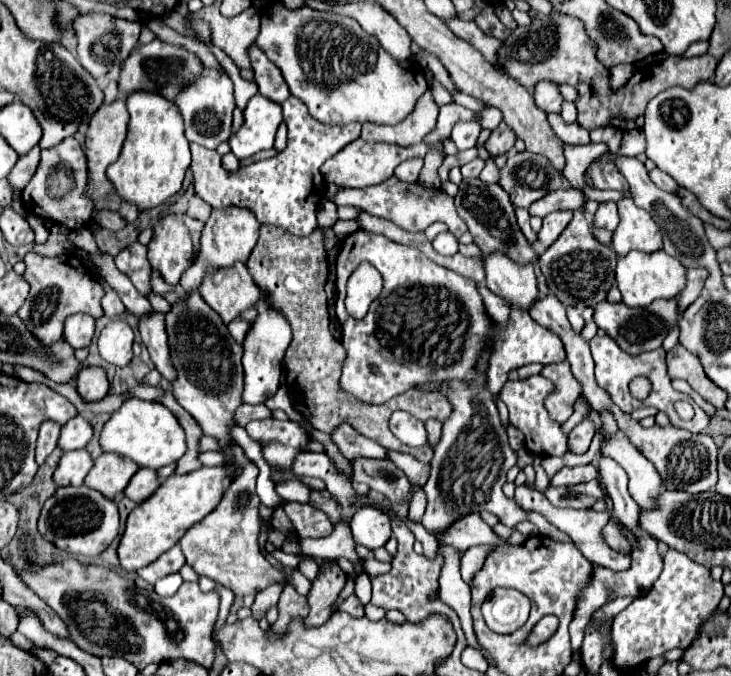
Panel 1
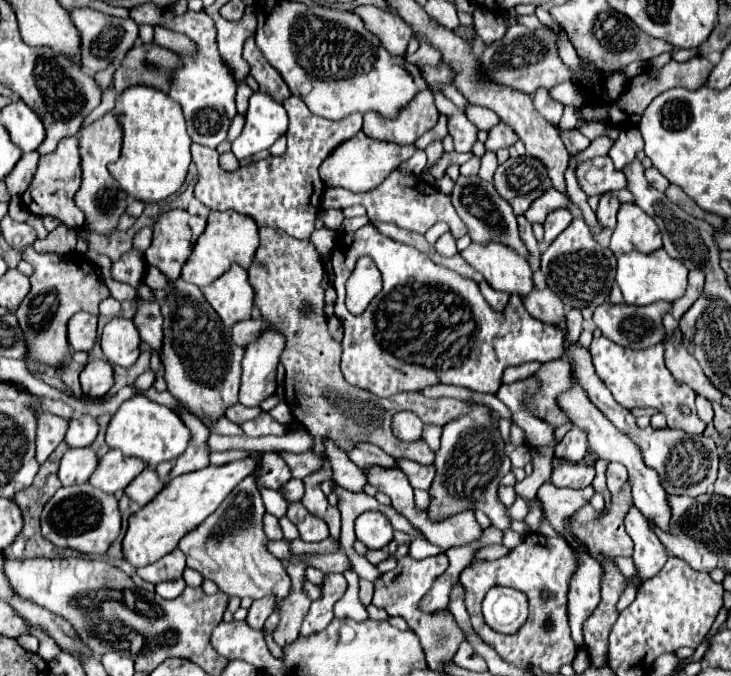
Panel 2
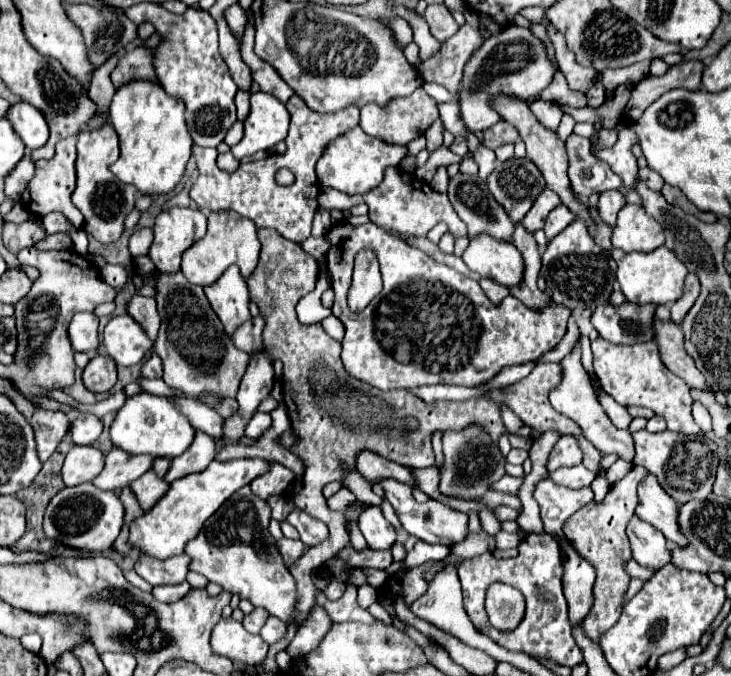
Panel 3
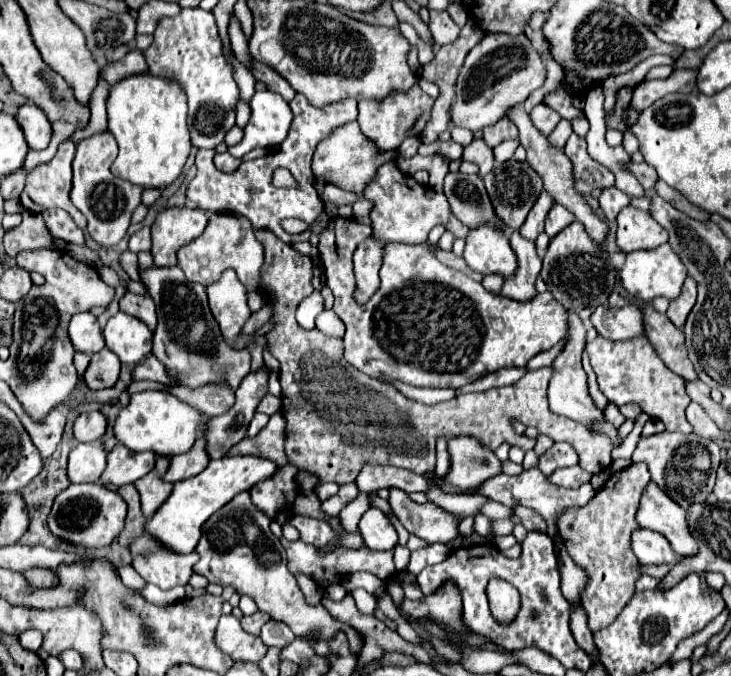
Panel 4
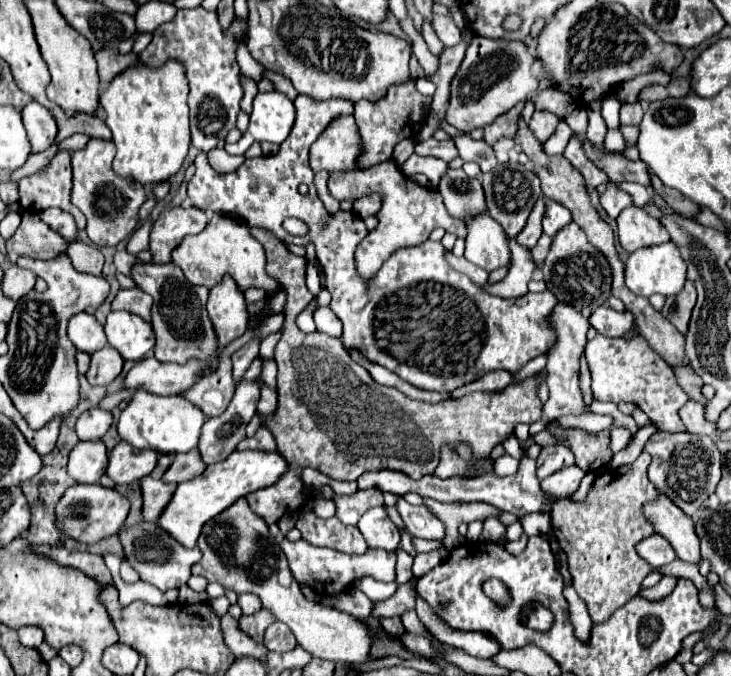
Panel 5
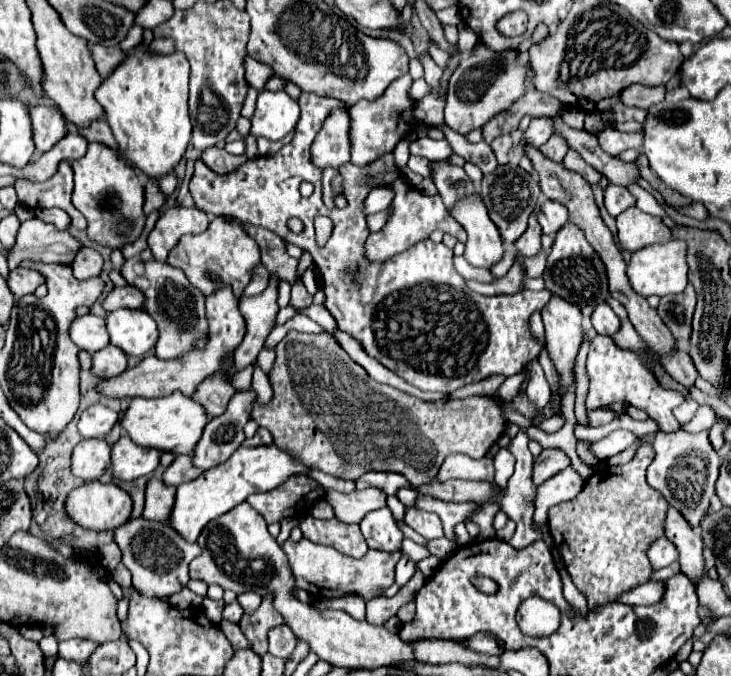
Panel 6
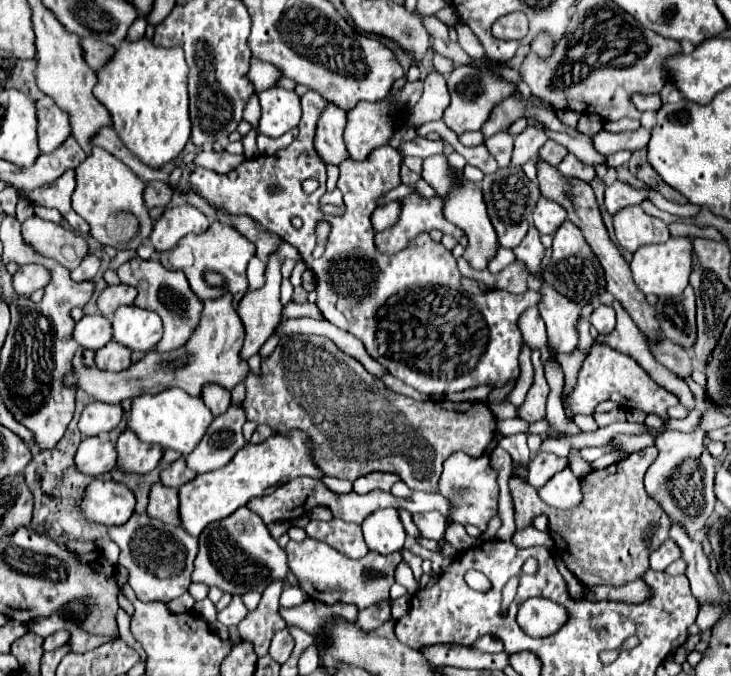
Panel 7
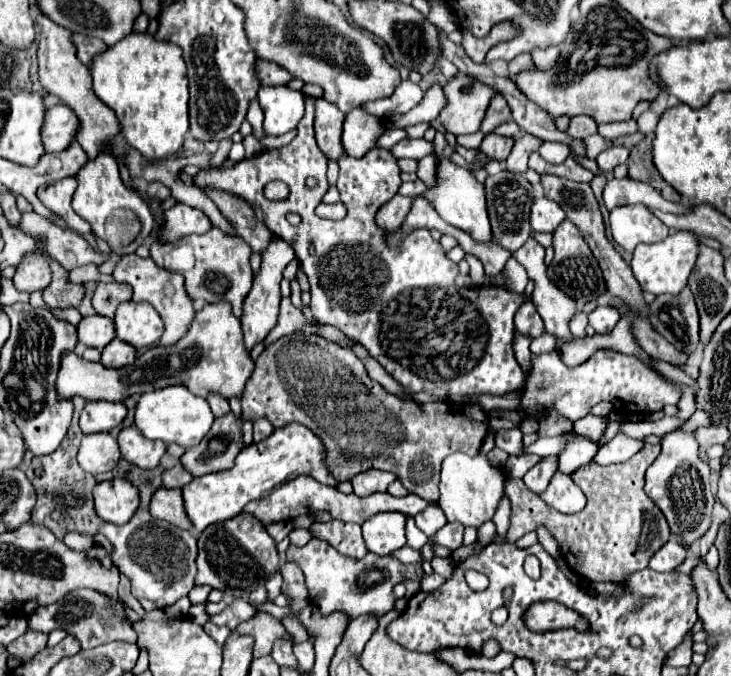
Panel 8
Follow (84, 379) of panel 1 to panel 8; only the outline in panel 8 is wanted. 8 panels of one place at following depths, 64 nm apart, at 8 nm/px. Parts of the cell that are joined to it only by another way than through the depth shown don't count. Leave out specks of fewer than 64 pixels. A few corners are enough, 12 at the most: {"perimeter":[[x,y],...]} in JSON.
{"perimeter":[[112,340],[100,364],[106,368],[130,366],[136,350],[130,344]]}

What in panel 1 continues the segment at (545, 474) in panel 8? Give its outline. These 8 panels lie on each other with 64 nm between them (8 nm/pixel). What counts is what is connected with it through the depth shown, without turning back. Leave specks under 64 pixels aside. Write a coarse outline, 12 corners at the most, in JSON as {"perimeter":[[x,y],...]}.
{"perimeter":[[584,420],[570,432],[574,454],[588,450],[594,422]]}

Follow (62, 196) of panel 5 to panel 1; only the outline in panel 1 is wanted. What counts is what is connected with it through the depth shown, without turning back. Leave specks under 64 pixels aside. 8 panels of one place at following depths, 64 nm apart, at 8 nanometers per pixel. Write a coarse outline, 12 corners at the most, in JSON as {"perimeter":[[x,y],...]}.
{"perimeter":[[76,138],[42,150],[26,210],[68,230],[90,224],[88,160]]}

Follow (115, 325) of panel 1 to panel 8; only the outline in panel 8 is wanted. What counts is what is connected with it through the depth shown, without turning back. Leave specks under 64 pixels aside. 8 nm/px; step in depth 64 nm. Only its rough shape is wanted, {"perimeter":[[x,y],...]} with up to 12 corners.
{"perimeter":[[148,302],[118,306],[116,338],[136,350],[158,344],[164,324]]}

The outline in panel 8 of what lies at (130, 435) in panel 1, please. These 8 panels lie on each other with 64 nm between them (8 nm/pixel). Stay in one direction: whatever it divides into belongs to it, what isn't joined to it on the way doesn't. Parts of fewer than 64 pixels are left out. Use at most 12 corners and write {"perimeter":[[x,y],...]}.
{"perimeter":[[184,386],[142,394],[134,426],[148,440],[196,446],[208,402]]}

